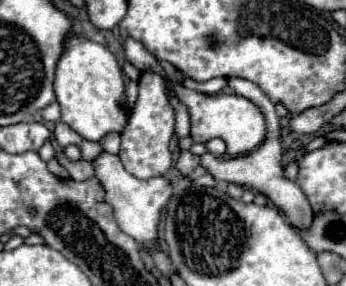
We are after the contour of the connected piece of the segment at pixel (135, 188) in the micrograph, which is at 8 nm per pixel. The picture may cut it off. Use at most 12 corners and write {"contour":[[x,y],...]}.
{"contour":[[118,156],[92,164],[116,222],[150,250],[172,196],[164,176],[140,180]]}

